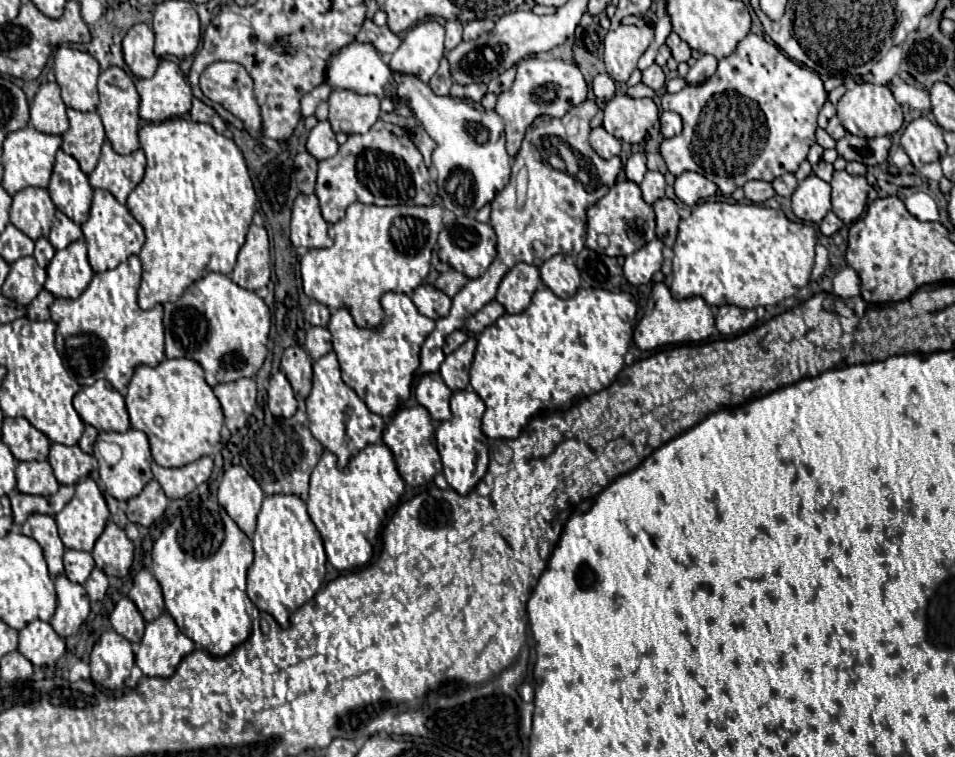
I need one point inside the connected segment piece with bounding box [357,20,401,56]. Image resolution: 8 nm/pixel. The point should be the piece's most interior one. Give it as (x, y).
(385, 42)

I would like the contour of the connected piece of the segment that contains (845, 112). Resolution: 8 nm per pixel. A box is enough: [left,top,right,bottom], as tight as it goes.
[837,84,903,138]

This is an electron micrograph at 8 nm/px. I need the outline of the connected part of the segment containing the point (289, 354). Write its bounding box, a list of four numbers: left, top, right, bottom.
[281,346,313,400]

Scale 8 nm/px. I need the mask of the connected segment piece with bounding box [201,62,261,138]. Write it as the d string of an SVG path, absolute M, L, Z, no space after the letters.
M211 64L201 74L201 90L207 98L217 100L223 108L243 120L245 130L251 136L261 136L261 112L257 112L257 100L253 100L253 80L249 80L249 74L241 64Z

